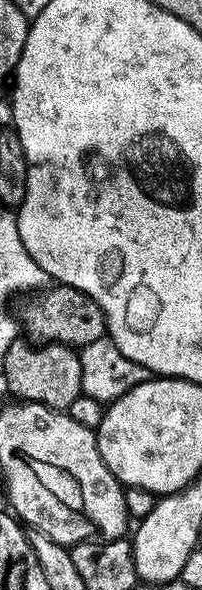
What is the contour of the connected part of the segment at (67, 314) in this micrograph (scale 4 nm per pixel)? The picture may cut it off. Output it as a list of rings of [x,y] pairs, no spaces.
[[[51,285],[27,299],[30,300],[22,307],[20,327],[25,334],[27,331],[31,335],[29,338],[35,344],[63,343],[65,347],[81,349],[106,335],[106,318],[101,309],[75,287]]]

